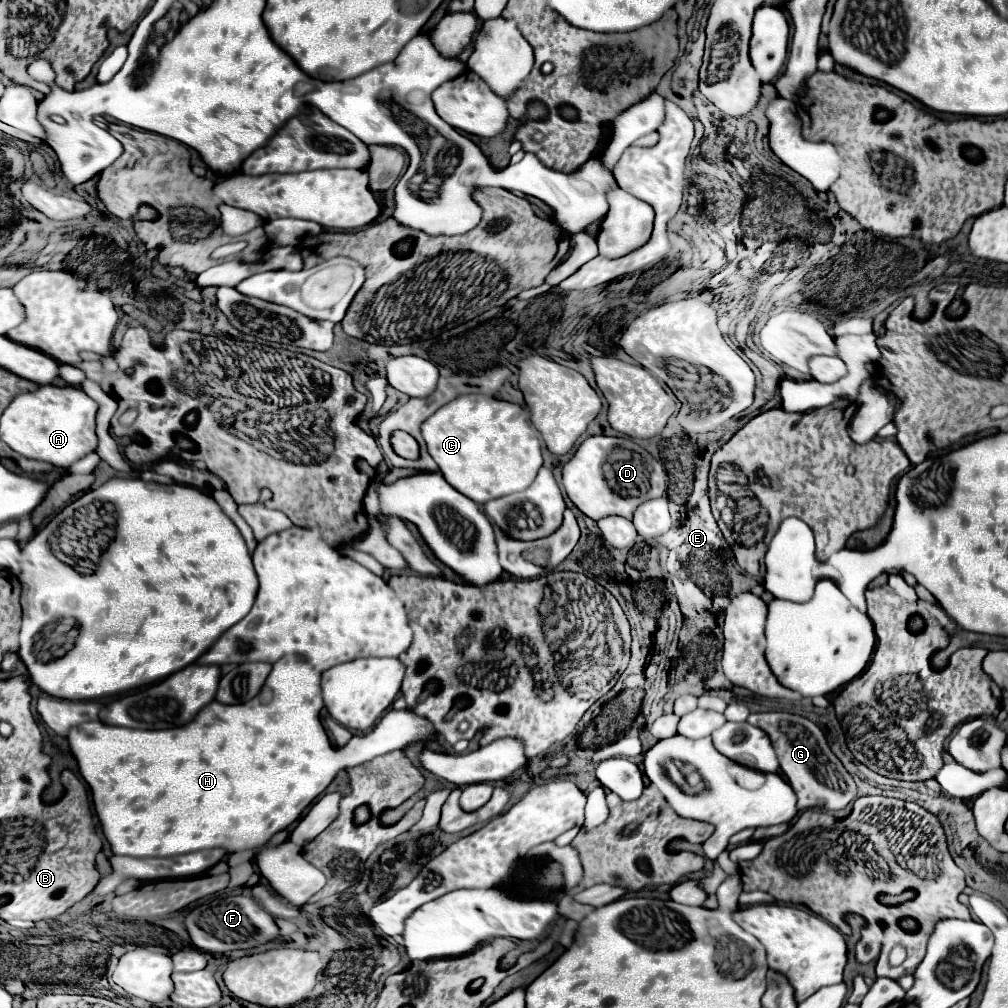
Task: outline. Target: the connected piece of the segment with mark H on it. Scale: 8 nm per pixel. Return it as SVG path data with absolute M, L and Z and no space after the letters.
M284 656L274 664L260 694L248 704L226 706L214 700L190 724L170 730L130 730L106 726L98 720L84 722L72 728L66 740L82 778L92 788L94 810L114 854L144 858L212 848L252 850L296 822L340 768L346 770L380 754L402 750L410 742L426 744L436 738L436 728L426 718L416 716L412 710L390 710L368 734L353 736L343 747L332 746L320 724L320 710L320 672L298 656Z

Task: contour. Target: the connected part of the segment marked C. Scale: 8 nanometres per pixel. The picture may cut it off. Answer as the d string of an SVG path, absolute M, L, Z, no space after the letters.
M484 394L458 396L456 400L442 406L436 414L432 414L422 424L422 434L428 444L430 456L440 466L446 482L474 502L484 504L492 498L502 498L502 496L526 490L542 466L538 430L528 420L526 410L520 408L518 404L496 400L492 396L484 396Z

